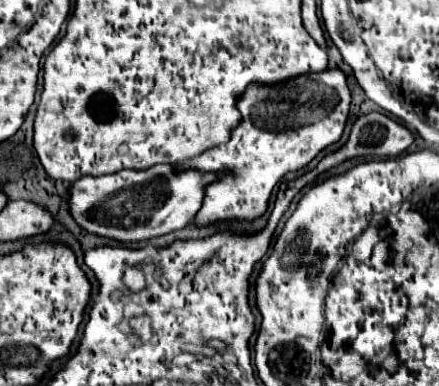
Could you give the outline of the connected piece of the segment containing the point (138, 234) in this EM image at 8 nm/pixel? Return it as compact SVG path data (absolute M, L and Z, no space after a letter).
M156 164L146 170L120 170L108 176L84 176L72 184L70 212L88 232L118 242L142 242L188 226L198 214L204 190L220 174L178 170L174 164Z

